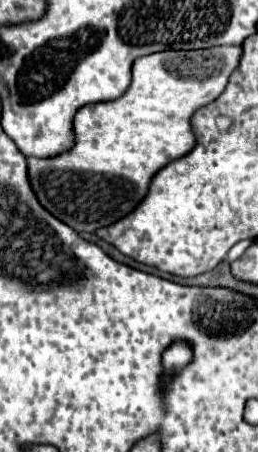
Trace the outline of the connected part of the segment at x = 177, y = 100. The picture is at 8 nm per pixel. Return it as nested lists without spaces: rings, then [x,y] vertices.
[[[217,46],[187,52],[165,50],[137,58],[133,64],[133,80],[125,96],[109,102],[89,104],[77,110],[75,144],[67,152],[51,158],[27,158],[29,184],[39,204],[75,232],[95,232],[97,228],[109,226],[121,216],[129,214],[149,190],[149,180],[155,176],[155,172],[193,148],[195,138],[189,118],[197,108],[209,104],[223,92],[229,74],[239,64],[239,56],[241,46]]]

